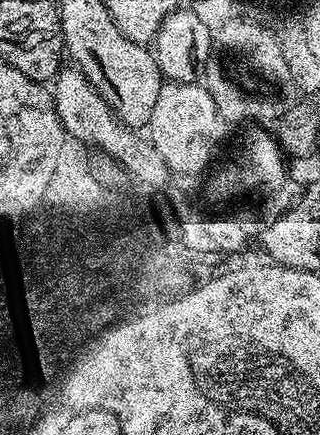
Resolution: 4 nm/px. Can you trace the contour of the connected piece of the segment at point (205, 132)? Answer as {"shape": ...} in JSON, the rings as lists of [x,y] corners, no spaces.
{"shape":[[[162,82],[147,128],[152,150],[166,162],[174,176],[197,175],[208,165],[218,146],[212,132],[218,118],[215,101],[211,101],[211,93],[200,82]]]}

